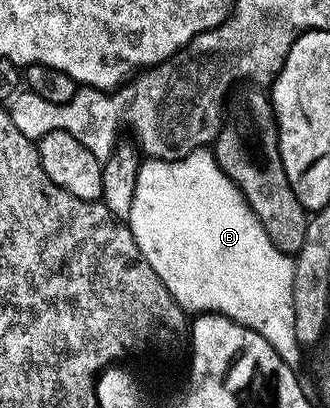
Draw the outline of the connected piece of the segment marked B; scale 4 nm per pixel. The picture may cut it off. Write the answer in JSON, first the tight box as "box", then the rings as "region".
{"box":[126,148,302,366],"region":[[[207,148],[194,149],[190,155],[186,155],[177,161],[145,160],[138,171],[138,179],[134,187],[134,207],[130,207],[130,215],[126,219],[126,224],[132,230],[142,255],[148,260],[150,267],[154,267],[158,279],[162,279],[162,283],[168,288],[170,295],[184,310],[192,312],[193,309],[193,314],[196,315],[218,313],[221,317],[229,317],[231,321],[236,321],[239,325],[245,325],[247,329],[252,329],[258,335],[262,335],[262,339],[266,339],[266,343],[270,343],[270,347],[274,347],[274,351],[278,351],[278,355],[287,365],[299,366],[302,348],[294,331],[295,260],[278,247],[274,247],[274,243],[270,243],[270,235],[266,235],[262,223],[254,215],[254,211],[246,203],[246,199],[240,194],[240,189],[222,172],[220,164]]]}

